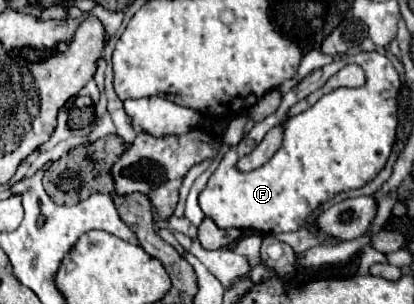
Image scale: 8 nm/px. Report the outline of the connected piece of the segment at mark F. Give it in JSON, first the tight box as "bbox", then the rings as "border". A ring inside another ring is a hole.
{"bbox":[199,52,397,234],"border":[[[361,52],[337,58],[323,68],[313,70],[283,96],[281,120],[297,100],[319,90],[319,86],[347,64],[359,64],[365,70],[367,82],[361,88],[337,88],[317,100],[309,110],[289,118],[285,122],[281,148],[261,168],[241,174],[235,168],[235,162],[243,154],[249,154],[279,122],[277,114],[257,122],[237,146],[227,150],[219,168],[199,194],[203,214],[215,220],[219,228],[253,228],[265,234],[297,232],[323,202],[339,192],[365,186],[381,172],[391,156],[397,128],[397,72],[387,56],[379,52]]]}

